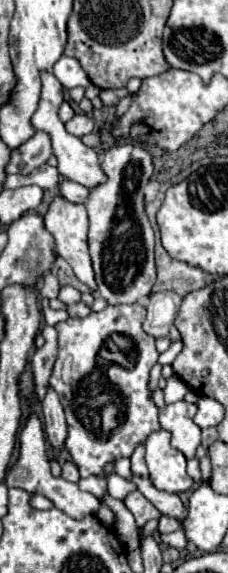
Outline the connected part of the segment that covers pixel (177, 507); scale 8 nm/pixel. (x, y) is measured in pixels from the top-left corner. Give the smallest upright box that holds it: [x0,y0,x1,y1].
[134,478,186,522]

